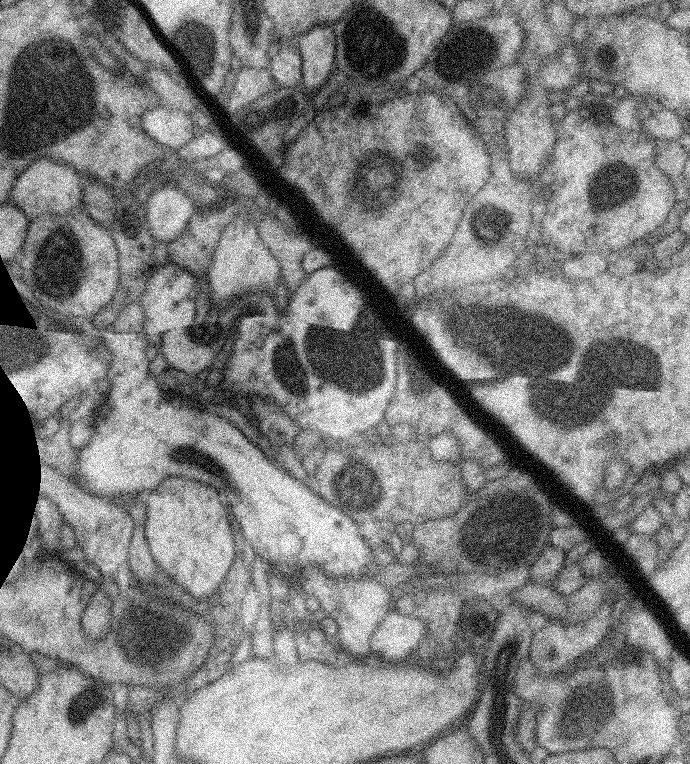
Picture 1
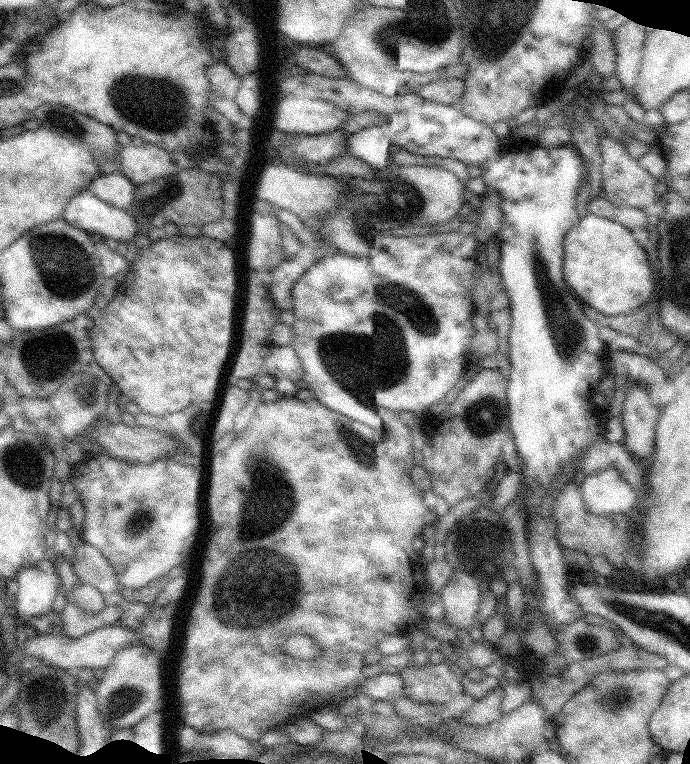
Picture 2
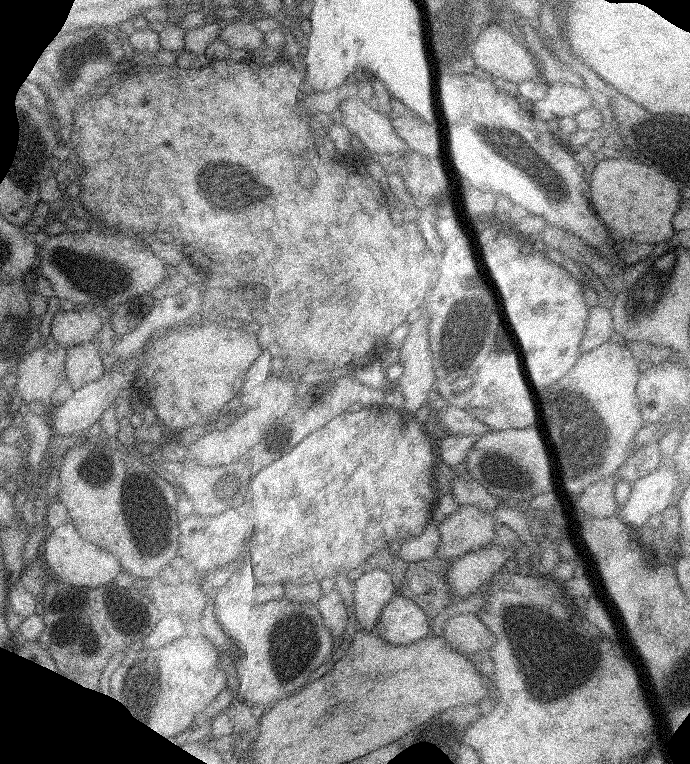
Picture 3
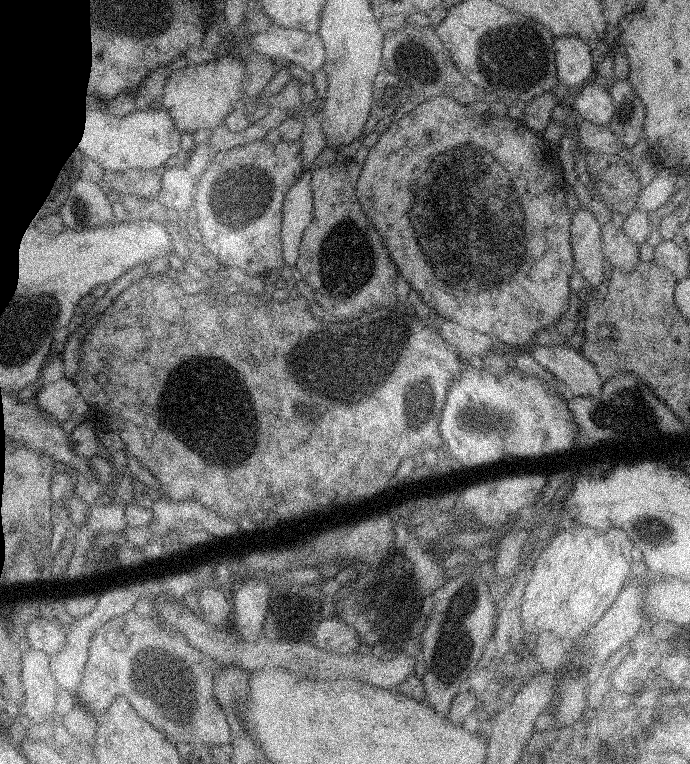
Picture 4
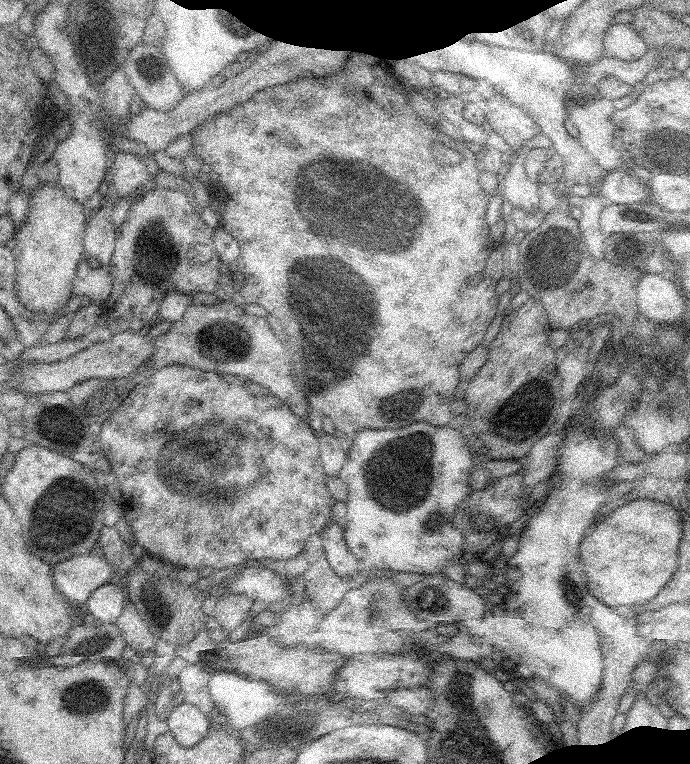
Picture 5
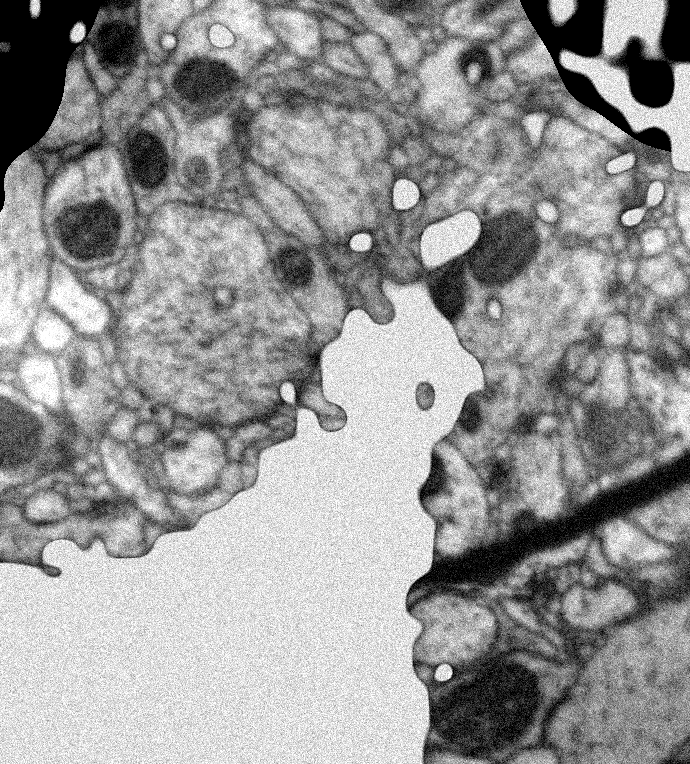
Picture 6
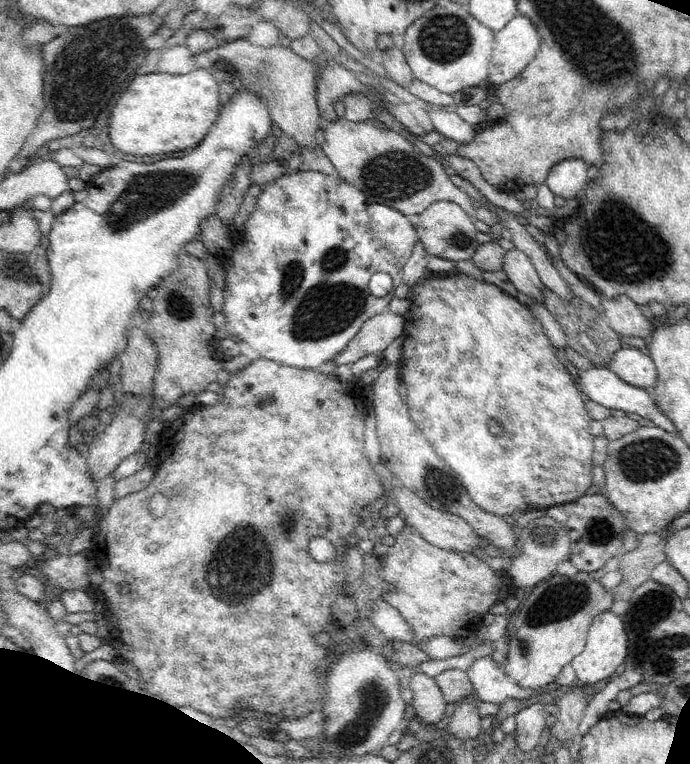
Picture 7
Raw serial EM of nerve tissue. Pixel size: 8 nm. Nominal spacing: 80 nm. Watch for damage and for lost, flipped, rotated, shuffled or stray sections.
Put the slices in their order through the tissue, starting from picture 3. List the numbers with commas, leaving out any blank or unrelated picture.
3, 7, 6, 2, 1, 5, 4

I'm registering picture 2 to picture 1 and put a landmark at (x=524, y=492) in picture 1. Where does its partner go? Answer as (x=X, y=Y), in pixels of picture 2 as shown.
(x=447, y=550)

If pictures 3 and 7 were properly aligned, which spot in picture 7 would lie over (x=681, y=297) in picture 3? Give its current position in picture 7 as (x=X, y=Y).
(x=271, y=59)

